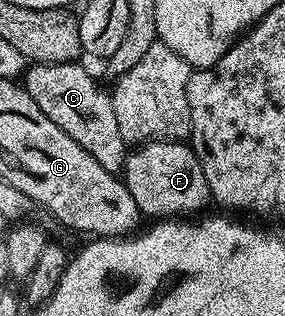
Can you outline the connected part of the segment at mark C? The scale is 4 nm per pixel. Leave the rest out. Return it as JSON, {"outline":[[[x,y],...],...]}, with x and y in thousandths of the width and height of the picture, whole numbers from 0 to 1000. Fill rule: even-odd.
{"outline":[[[249,193],[246,199],[189,199],[186,206],[95,209],[77,244],[84,282],[147,339],[147,364],[175,377],[175,389],[200,396],[274,465],[316,478],[372,541],[418,551],[435,528],[435,506],[456,481],[453,462],[428,440],[428,415],[414,405],[414,373],[400,367],[400,326],[389,291],[361,282],[302,222],[291,203]]]}

